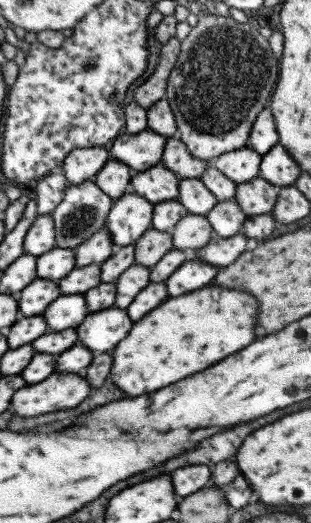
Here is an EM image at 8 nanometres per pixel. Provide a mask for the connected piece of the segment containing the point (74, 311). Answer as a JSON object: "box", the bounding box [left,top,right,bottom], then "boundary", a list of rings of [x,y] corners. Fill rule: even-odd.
{"box":[41,294,87,332],"boundary":[[[71,294],[56,297],[41,315],[46,322],[47,332],[57,332],[68,328],[75,330],[87,314],[83,294]]]}

